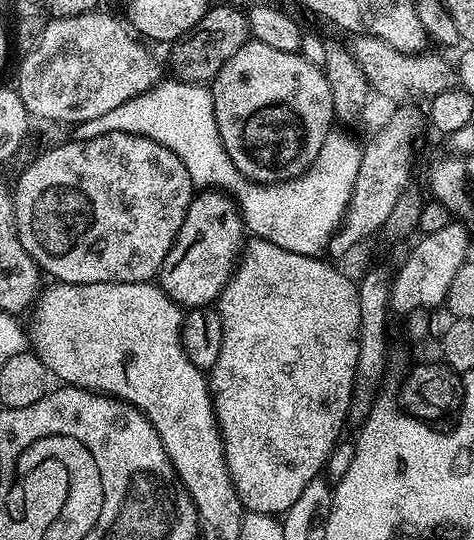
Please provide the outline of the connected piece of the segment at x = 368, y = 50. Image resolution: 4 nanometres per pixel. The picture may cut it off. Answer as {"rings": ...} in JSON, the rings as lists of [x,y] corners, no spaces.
{"rings":[[[359,35],[353,42],[354,60],[358,62],[364,77],[370,82],[375,96],[383,95],[386,99],[406,99],[409,95],[433,97],[451,86],[451,64],[449,67],[438,55],[430,55],[431,53],[405,55],[400,49],[392,49],[392,45],[371,35]]]}

